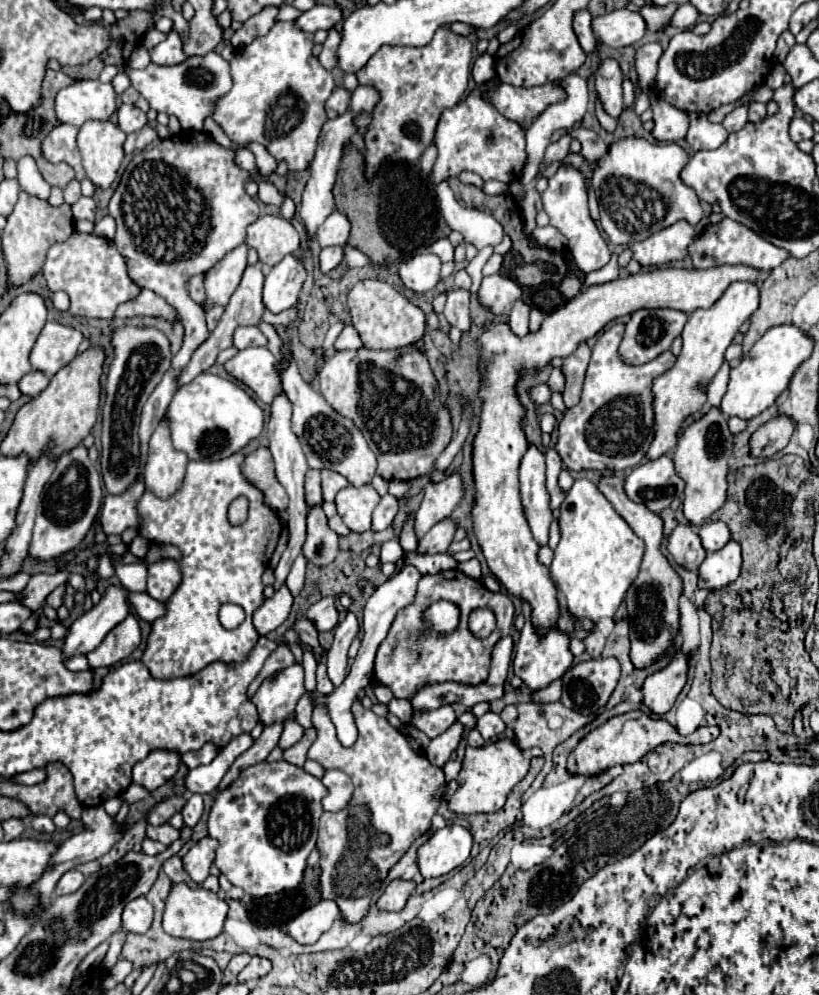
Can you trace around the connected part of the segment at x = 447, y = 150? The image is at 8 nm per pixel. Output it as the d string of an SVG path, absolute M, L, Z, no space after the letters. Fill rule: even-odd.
M495 77L495 81L489 81L487 85L471 91L469 97L457 107L443 111L435 133L435 145L439 151L437 161L433 165L435 183L445 181L449 177L457 177L463 169L475 171L483 179L497 179L503 183L511 183L521 177L521 169L527 159L525 133L515 121L505 119L489 101L481 97L481 91L489 89L497 81L499 79Z

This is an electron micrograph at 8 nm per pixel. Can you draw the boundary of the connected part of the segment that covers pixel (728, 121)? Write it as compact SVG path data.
M745 105L733 109L733 111L727 113L727 117L723 119L723 127L725 127L729 133L743 129L745 123L747 123L747 107L745 107Z

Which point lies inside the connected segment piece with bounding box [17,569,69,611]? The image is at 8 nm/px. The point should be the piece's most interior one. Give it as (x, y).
(33, 596)

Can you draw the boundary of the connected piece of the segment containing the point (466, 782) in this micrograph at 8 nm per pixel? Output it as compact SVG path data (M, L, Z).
M497 739L483 747L467 747L465 759L459 771L459 789L449 799L449 809L455 813L495 813L499 811L509 791L527 775L529 759L523 755L515 739Z

